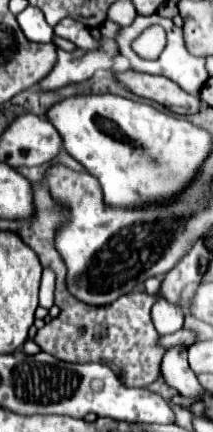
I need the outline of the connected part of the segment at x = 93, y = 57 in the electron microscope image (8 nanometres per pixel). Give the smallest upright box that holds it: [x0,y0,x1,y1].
[35,29,119,89]

